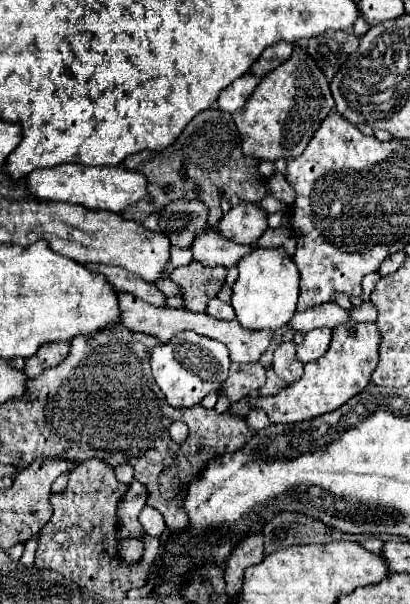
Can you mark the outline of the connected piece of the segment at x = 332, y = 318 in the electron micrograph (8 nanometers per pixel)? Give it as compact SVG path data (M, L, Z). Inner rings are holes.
M325 303L325 305L317 305L313 309L307 309L303 313L295 313L293 315L293 321L289 321L289 329L295 329L295 331L301 331L301 333L307 333L311 329L317 329L317 327L335 327L343 321L349 319L349 311L341 309L339 305L335 303Z

